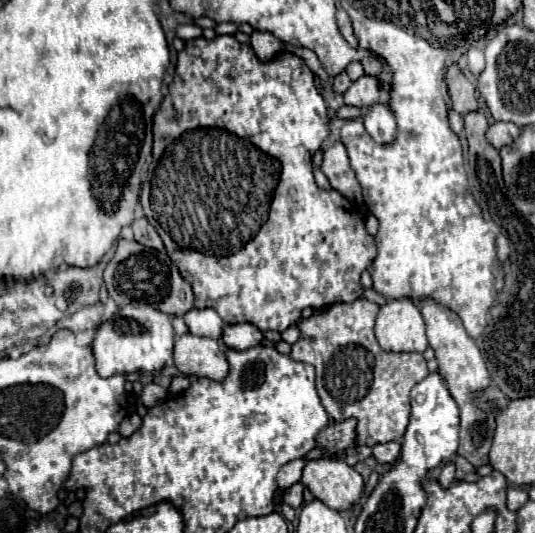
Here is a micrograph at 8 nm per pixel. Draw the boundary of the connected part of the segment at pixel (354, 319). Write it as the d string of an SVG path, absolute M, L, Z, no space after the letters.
M364 296L350 304L332 304L324 312L314 312L310 318L298 320L300 338L292 344L290 358L306 362L316 368L316 390L324 410L334 422L356 418L356 444L376 446L382 442L398 442L404 436L410 418L410 390L428 376L426 360L422 354L396 354L384 352L374 336L374 320L380 306L366 300Z

